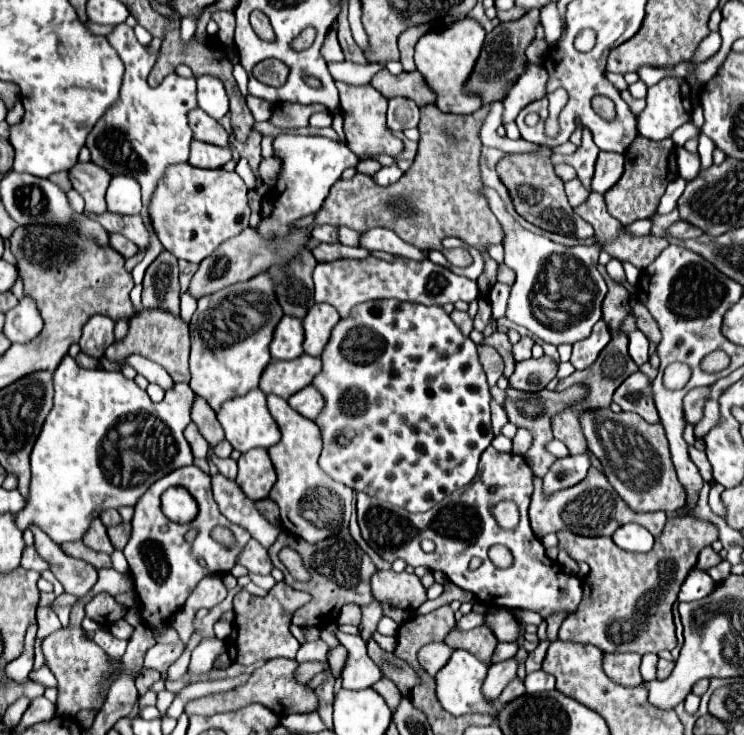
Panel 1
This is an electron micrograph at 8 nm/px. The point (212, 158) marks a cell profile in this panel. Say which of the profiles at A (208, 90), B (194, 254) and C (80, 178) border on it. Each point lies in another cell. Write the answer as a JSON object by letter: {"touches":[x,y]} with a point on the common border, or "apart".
{"A":"apart","B":{"touches":[203,167]},"C":"apart"}

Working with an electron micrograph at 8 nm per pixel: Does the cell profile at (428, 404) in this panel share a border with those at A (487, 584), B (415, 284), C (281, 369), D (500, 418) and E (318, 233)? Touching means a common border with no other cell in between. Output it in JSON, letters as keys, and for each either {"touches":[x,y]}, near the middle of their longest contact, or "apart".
{"A":{"touches":[433,505]},"B":{"touches":[392,298]},"C":{"touches":[319,371]},"D":{"touches":[490,418]},"E":"apart"}

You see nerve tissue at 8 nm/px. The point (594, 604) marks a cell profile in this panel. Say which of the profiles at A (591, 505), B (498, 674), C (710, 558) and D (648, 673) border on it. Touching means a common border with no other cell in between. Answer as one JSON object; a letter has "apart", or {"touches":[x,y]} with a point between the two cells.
{"A":{"touches":[583,535]},"B":"apart","C":{"touches":[699,553]},"D":{"touches":[649,653]}}

